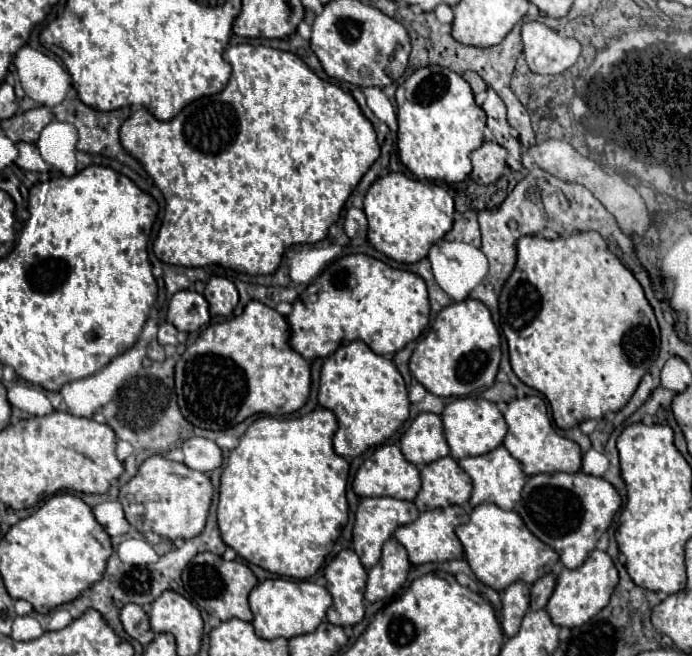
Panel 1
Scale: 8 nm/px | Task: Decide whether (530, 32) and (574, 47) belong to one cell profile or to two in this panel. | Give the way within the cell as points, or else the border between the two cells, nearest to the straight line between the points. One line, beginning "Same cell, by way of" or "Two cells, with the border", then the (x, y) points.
Same cell, by way of (551, 47)

